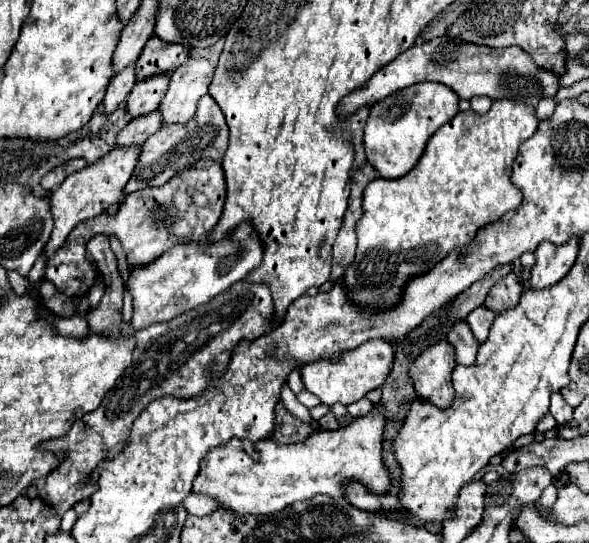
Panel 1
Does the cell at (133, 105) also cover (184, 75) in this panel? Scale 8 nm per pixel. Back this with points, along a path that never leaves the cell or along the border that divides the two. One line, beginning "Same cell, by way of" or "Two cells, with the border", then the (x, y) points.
Two cells, with the border (160, 107), (161, 102), (163, 101), (165, 94), (167, 93), (172, 72)

